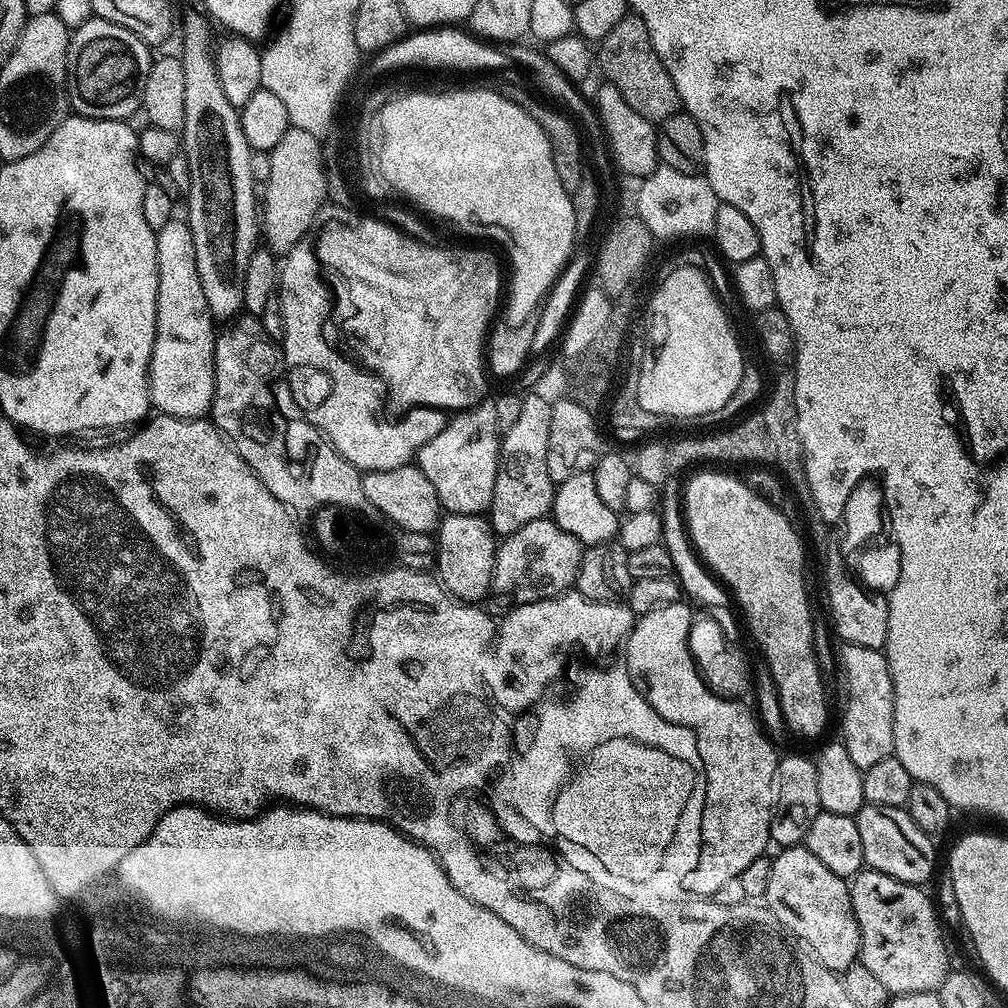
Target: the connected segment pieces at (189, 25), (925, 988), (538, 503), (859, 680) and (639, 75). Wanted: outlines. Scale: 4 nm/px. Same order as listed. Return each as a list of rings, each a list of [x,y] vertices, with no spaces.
[[[203,11],[188,12],[184,16],[184,25],[179,25],[180,49],[178,55],[186,77],[186,118],[182,129],[182,153],[189,162],[190,184],[186,193],[188,213],[186,219],[194,234],[194,250],[198,258],[198,274],[202,278],[202,290],[217,321],[231,321],[241,315],[244,307],[244,283],[250,258],[257,251],[258,240],[258,201],[254,194],[254,182],[250,178],[250,158],[252,149],[242,134],[242,122],[238,109],[230,106],[218,80],[216,53],[212,32],[208,29],[210,20]]]
[[[861,870],[851,877],[852,905],[854,918],[860,931],[859,963],[871,970],[886,986],[890,994],[901,992],[936,992],[948,977],[948,948],[944,945],[944,932],[937,905],[924,893],[923,887],[898,882],[898,878],[890,878],[881,872]]]
[[[533,394],[525,395],[514,426],[503,429],[498,474],[490,509],[492,531],[497,537],[514,534],[514,530],[522,530],[526,522],[545,519],[551,513],[556,488],[550,478],[550,470],[546,470],[546,450],[550,438],[552,405],[552,402]]]
[[[841,643],[838,651],[838,668],[842,673],[842,684],[848,687],[848,705],[844,708],[844,736],[842,742],[854,766],[861,770],[882,762],[882,758],[893,755],[894,752],[894,686],[888,665],[887,655],[879,648],[854,646]]]
[[[624,16],[622,22],[618,22],[618,26],[614,26],[614,30],[599,41],[598,68],[603,79],[616,87],[618,94],[630,102],[631,108],[638,110],[638,114],[654,126],[681,111],[680,95],[678,90],[674,90],[674,78],[670,78],[666,66],[662,66],[662,58],[658,58],[650,42],[650,30],[646,30],[646,22],[642,22],[640,16]]]

